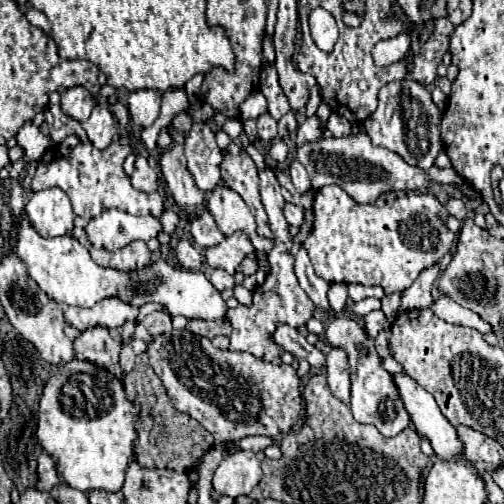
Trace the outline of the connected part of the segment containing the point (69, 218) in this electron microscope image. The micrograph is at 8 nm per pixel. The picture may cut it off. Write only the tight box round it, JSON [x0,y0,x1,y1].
[25,188,73,238]

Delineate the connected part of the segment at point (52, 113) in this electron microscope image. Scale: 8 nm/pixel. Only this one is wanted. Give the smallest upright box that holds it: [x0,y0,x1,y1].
[45,106,85,144]

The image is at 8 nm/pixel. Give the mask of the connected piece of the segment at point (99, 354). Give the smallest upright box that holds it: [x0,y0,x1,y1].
[73,326,125,380]

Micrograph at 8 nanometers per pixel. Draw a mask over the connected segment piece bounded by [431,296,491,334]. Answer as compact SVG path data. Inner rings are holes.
M449 296L437 298L437 300L433 302L431 310L433 310L435 316L439 316L439 318L445 320L445 322L469 326L469 328L475 328L475 330L479 330L479 332L483 332L483 334L491 332L491 326L489 326L485 320L481 320L475 312L459 306L459 304L457 304L453 298L449 298Z

